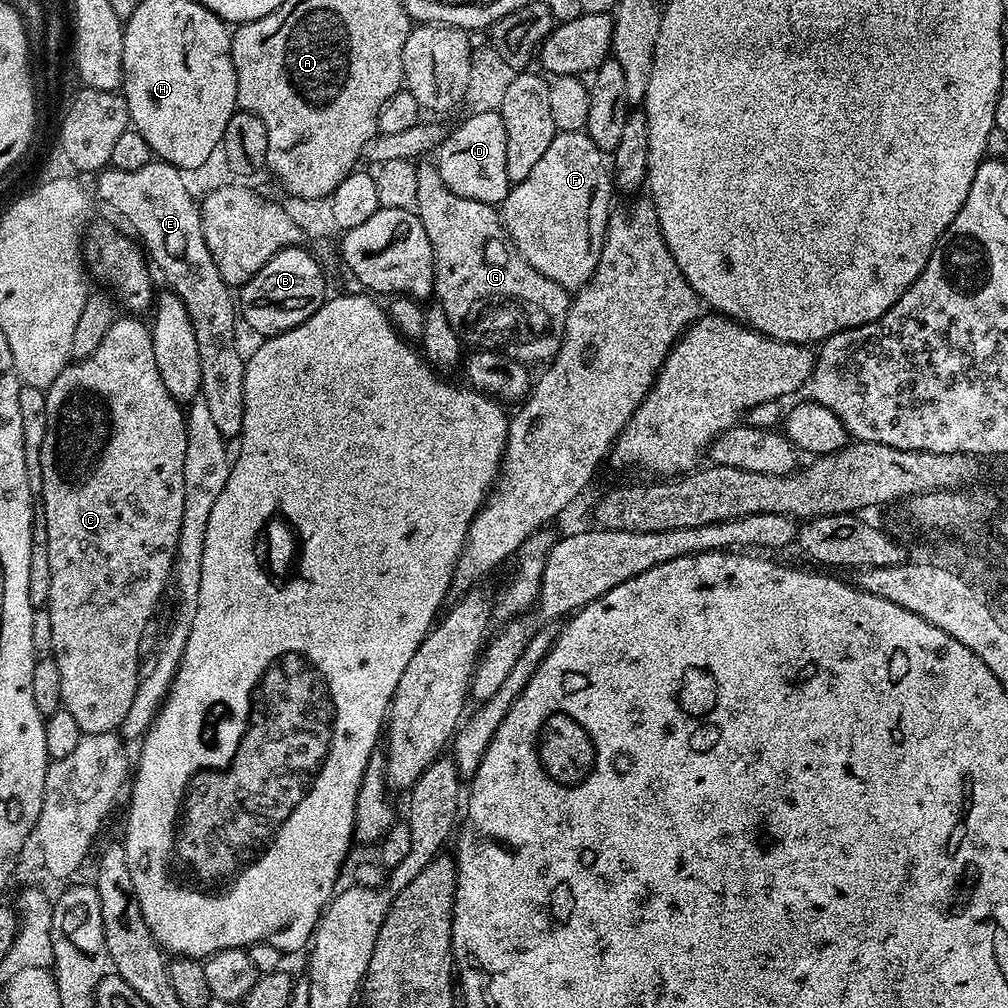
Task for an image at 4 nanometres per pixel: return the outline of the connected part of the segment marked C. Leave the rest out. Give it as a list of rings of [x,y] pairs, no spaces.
[[[124,314],[124,317],[113,319],[110,330],[106,330],[106,338],[98,342],[98,350],[90,354],[85,360],[72,360],[68,363],[58,378],[46,391],[46,438],[42,438],[42,490],[38,497],[39,503],[46,510],[46,546],[50,546],[50,598],[46,605],[50,614],[50,627],[54,633],[54,646],[51,657],[58,662],[58,671],[62,673],[62,707],[74,717],[74,722],[78,722],[83,735],[106,734],[116,732],[122,726],[123,719],[133,705],[135,692],[139,690],[142,669],[140,670],[140,647],[144,644],[144,635],[148,632],[148,623],[156,616],[156,607],[160,604],[160,599],[164,596],[164,591],[169,591],[170,581],[173,579],[173,564],[176,561],[176,551],[178,550],[179,531],[182,527],[182,514],[185,505],[186,491],[185,479],[183,477],[183,466],[186,457],[187,442],[187,422],[185,420],[185,409],[181,407],[177,400],[166,390],[166,385],[162,382],[162,374],[158,374],[158,366],[154,362],[154,350],[152,349],[152,329],[143,319],[132,314]]]

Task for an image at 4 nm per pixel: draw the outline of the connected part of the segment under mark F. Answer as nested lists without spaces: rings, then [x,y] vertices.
[[[587,131],[559,132],[546,146],[542,158],[522,178],[522,182],[509,187],[504,203],[498,211],[504,222],[504,230],[517,250],[550,282],[563,284],[569,290],[579,290],[588,283],[598,266],[598,258],[602,254],[602,246],[608,229],[608,217],[613,211],[614,176],[610,171],[609,161],[605,153],[588,137]]]

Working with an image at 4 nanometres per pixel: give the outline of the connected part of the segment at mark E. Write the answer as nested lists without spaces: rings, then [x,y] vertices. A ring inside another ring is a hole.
[[[153,158],[148,165],[140,170],[120,170],[107,167],[95,173],[96,194],[95,199],[109,204],[134,231],[142,245],[147,259],[154,265],[155,271],[164,275],[164,280],[171,291],[182,298],[186,306],[186,314],[190,314],[190,326],[194,326],[194,338],[198,338],[198,362],[202,362],[202,382],[200,390],[207,409],[210,410],[211,419],[215,421],[218,430],[225,438],[239,437],[244,417],[244,365],[245,353],[240,353],[236,345],[236,320],[238,324],[238,300],[233,289],[218,274],[218,265],[206,246],[206,238],[202,230],[200,205],[197,197],[192,197],[188,184],[184,181],[185,173],[165,160]]]

